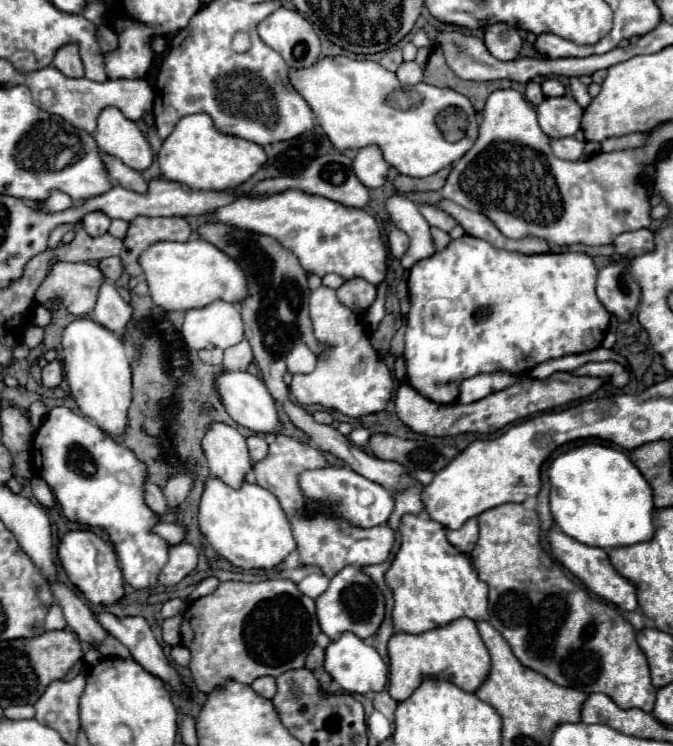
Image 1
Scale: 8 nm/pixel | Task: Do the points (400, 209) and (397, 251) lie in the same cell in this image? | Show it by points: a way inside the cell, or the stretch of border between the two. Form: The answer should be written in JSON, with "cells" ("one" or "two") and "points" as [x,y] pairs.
{"cells":"two","points":[[392,225],[394,225],[397,229],[403,230],[408,235],[409,238],[408,249],[406,250],[406,253],[398,260]]}

